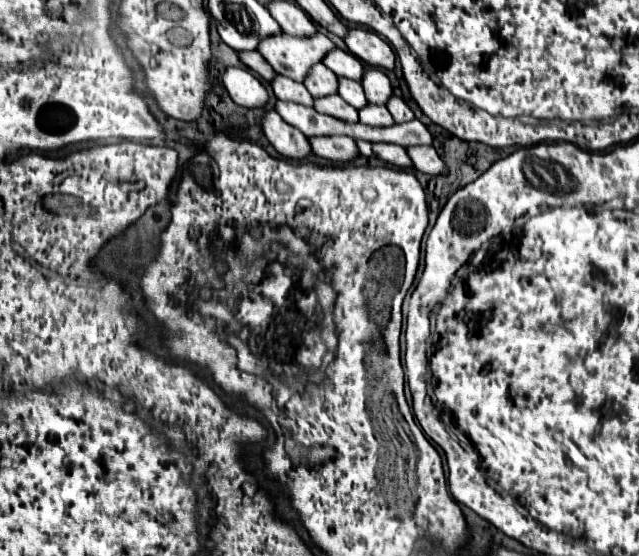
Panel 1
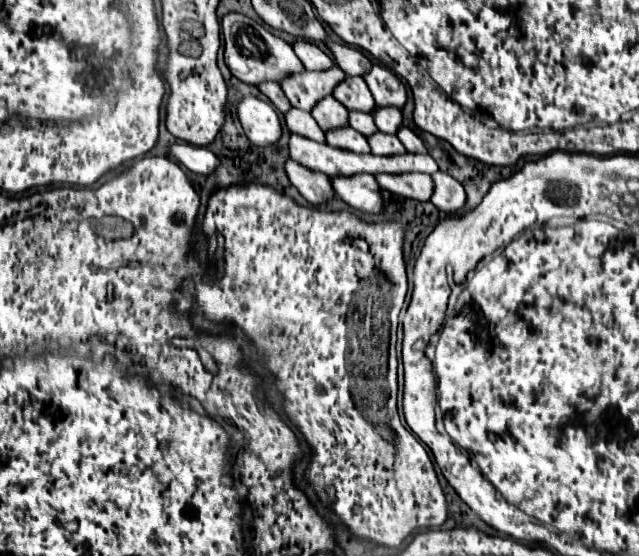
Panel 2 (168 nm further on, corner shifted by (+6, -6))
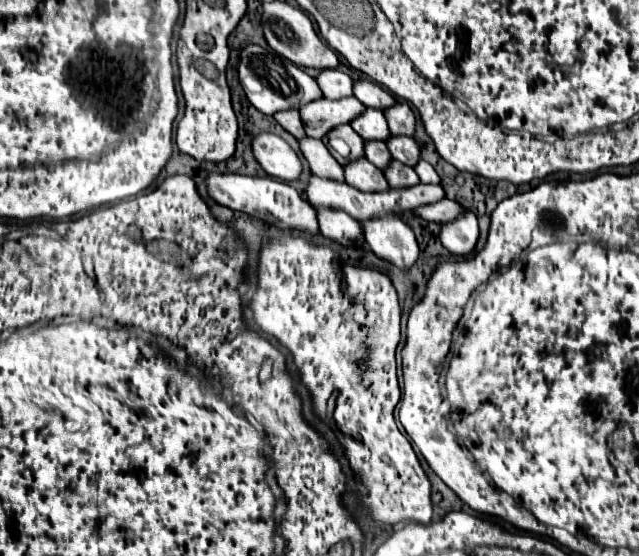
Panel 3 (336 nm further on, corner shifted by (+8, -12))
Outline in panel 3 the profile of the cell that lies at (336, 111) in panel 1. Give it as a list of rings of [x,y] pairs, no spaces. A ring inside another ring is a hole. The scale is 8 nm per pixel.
[[[367,158],[349,162],[345,166],[345,180],[351,186],[357,186],[357,190],[365,190],[365,192],[389,190],[389,184],[385,182],[385,174],[377,170],[377,166],[373,166]]]

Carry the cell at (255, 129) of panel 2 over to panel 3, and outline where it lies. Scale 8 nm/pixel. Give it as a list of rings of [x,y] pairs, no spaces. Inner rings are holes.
[[[259,134],[253,140],[253,154],[261,168],[279,180],[295,182],[301,178],[303,166],[293,148],[275,134]]]

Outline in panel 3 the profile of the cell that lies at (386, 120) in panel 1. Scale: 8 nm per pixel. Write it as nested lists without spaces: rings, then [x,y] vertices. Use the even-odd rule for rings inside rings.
[[[397,160],[391,162],[391,166],[385,170],[385,176],[389,180],[389,186],[393,186],[393,188],[417,186],[417,182],[421,182],[413,168],[409,168],[409,166],[405,166],[405,164],[397,162]]]

